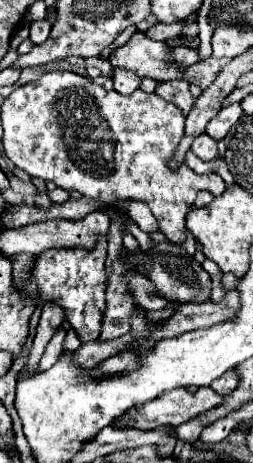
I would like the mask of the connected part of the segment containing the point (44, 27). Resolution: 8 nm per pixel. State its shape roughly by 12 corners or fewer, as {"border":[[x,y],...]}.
{"border":[[47,19],[31,23],[29,39],[37,43],[47,41],[51,23]]}

